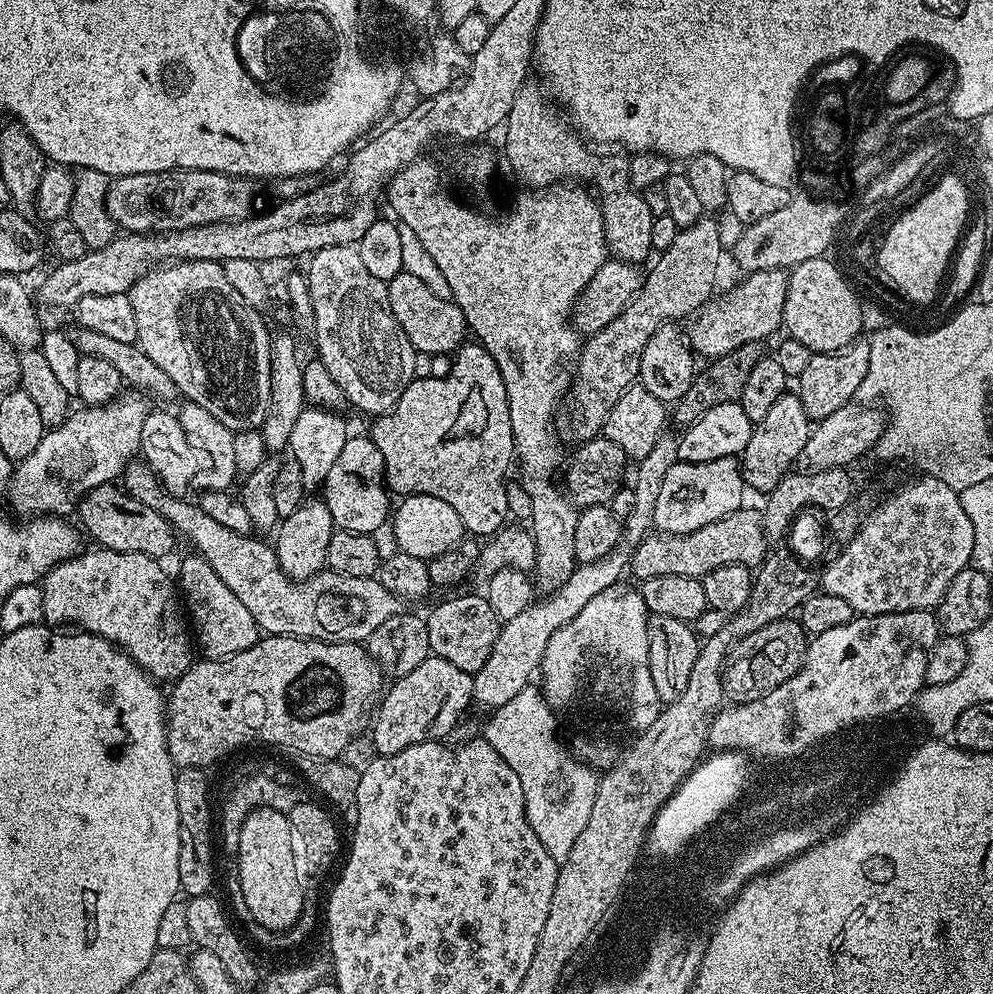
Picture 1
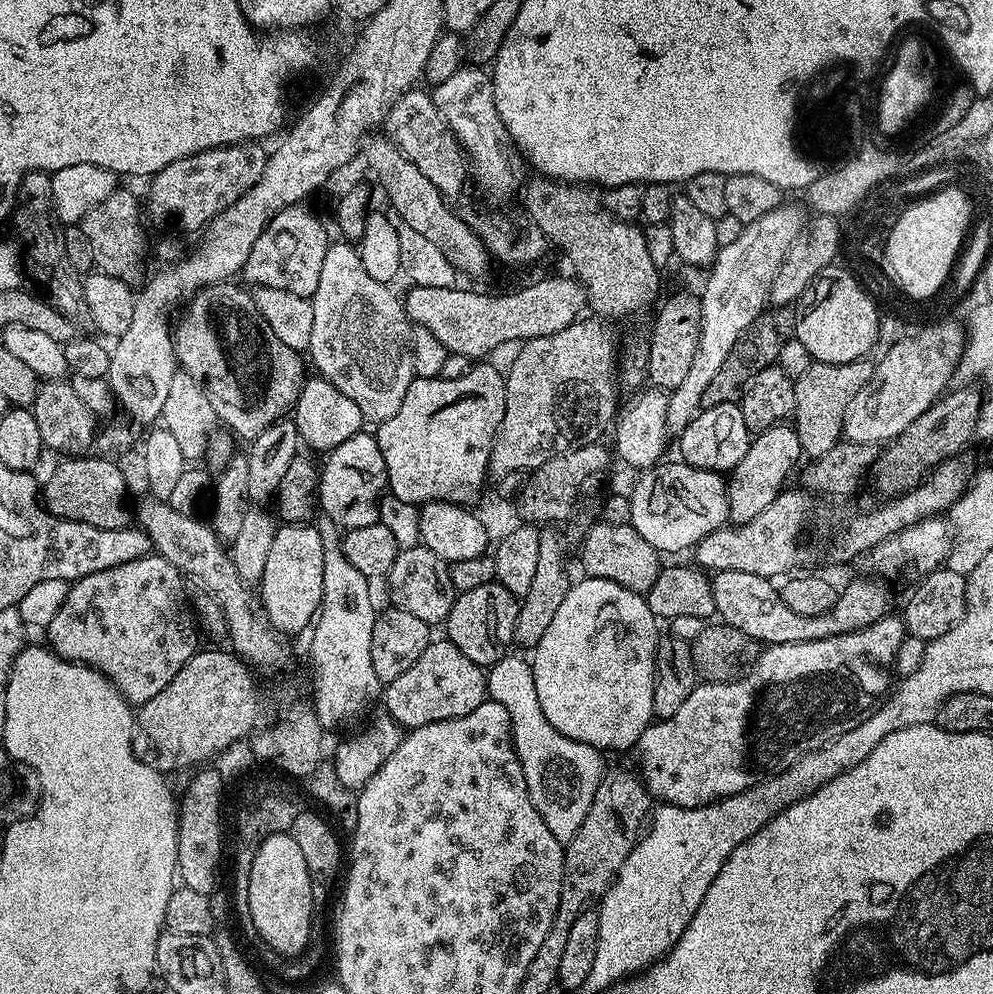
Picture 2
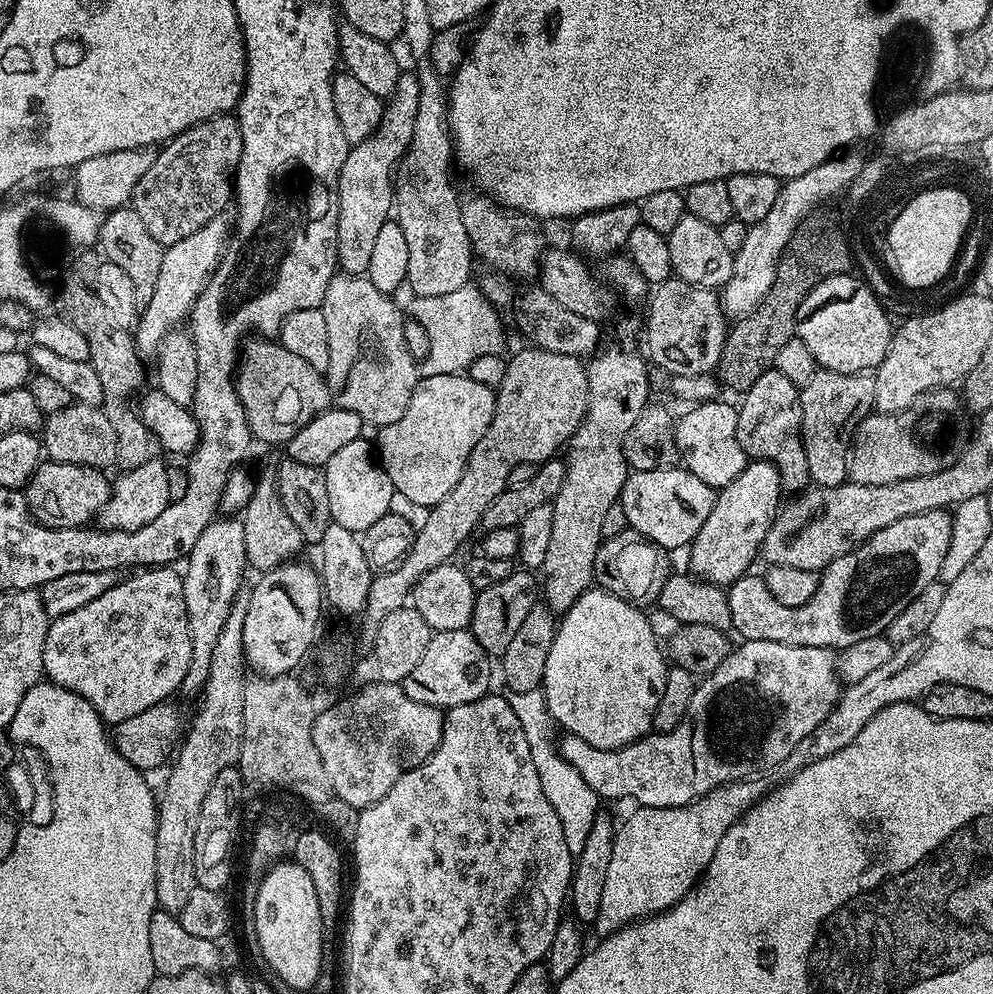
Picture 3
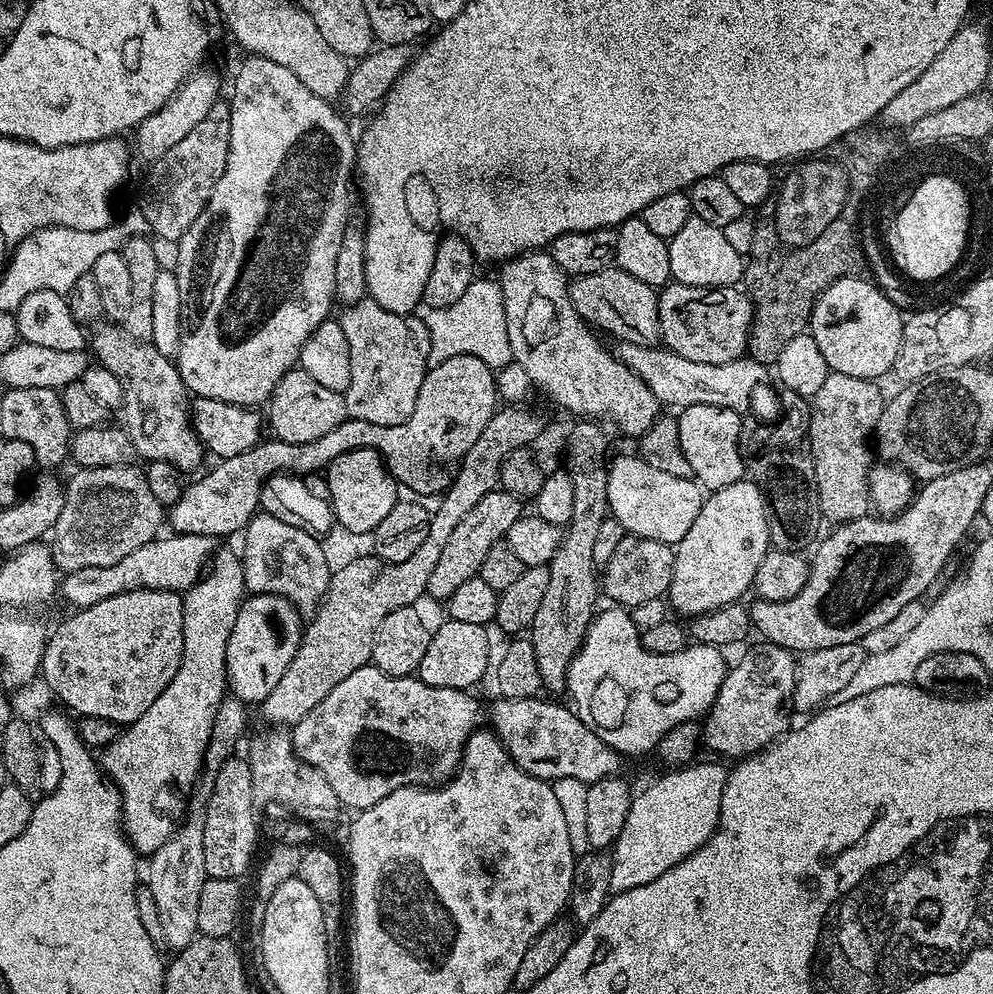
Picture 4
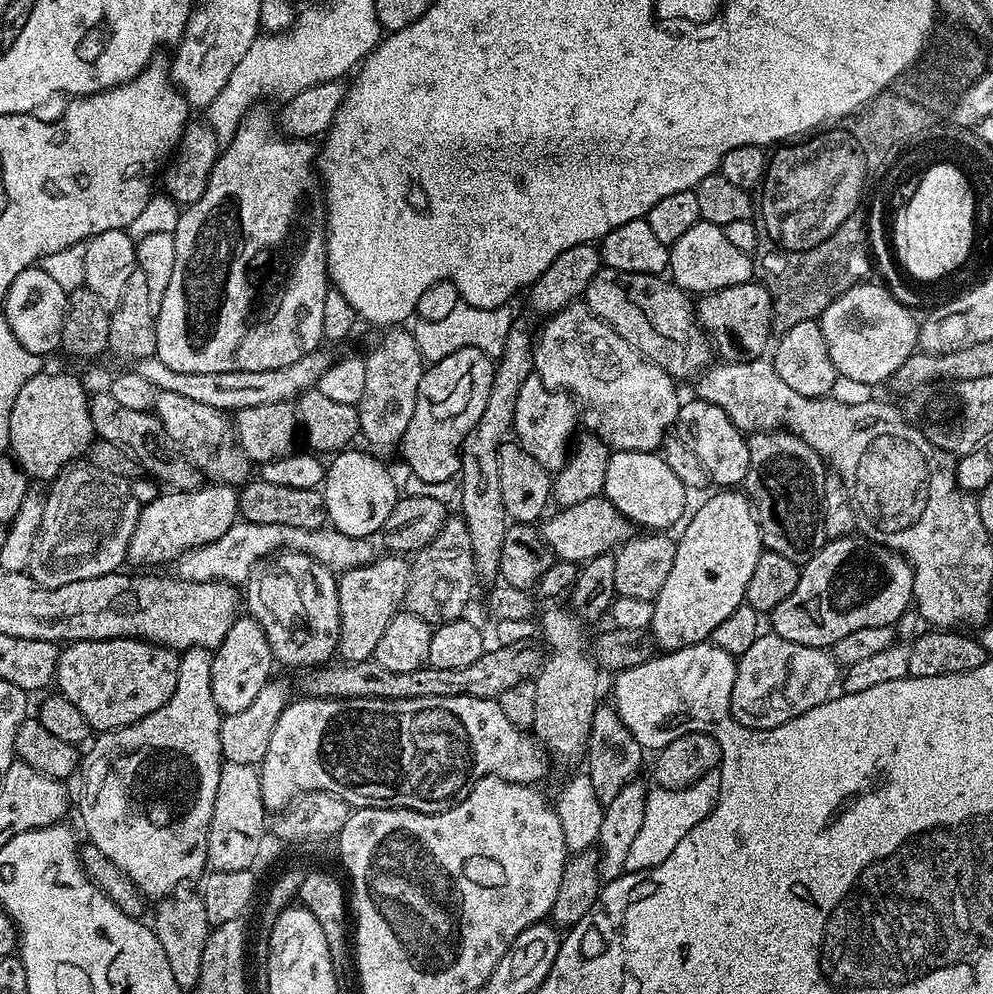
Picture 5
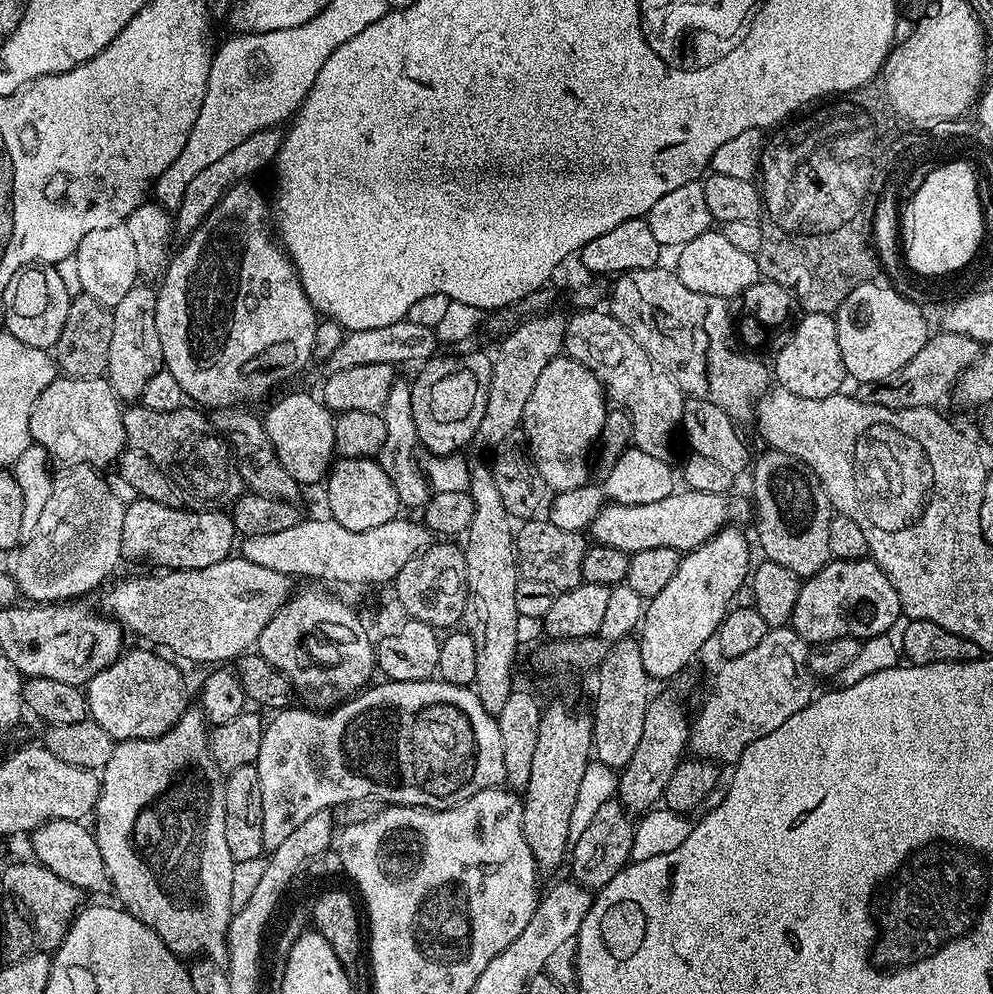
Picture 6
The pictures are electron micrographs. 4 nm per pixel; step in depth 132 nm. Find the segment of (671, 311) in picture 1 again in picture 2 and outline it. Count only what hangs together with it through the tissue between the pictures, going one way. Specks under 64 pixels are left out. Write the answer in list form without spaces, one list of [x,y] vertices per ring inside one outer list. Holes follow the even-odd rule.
[[[581,318],[575,324],[558,330],[558,334],[546,334],[542,338],[523,341],[520,353],[506,368],[506,410],[500,423],[496,440],[490,450],[488,471],[499,478],[511,471],[535,470],[550,458],[569,449],[595,444],[604,431],[613,427],[618,416],[616,388],[618,389],[618,344],[605,321],[600,318]]]

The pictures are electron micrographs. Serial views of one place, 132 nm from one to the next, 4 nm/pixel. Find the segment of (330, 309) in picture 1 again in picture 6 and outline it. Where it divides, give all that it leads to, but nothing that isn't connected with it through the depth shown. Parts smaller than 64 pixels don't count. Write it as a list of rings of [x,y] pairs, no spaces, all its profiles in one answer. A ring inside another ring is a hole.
[[[400,378],[393,379],[390,394],[386,394],[382,415],[386,422],[386,442],[382,442],[382,450],[378,457],[382,470],[386,470],[390,482],[394,482],[394,490],[398,490],[398,498],[405,509],[423,509],[428,503],[430,489],[421,461],[419,459],[416,461],[418,441],[412,413],[412,385],[407,379],[405,381]]]

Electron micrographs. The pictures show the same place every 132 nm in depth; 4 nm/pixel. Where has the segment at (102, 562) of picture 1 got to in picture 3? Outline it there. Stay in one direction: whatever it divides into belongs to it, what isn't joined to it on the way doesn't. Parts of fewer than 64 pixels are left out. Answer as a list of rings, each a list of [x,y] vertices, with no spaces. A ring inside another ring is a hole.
[[[153,566],[133,571],[131,574],[125,575],[128,576],[125,580],[123,577],[117,584],[110,586],[110,590],[103,592],[99,598],[94,598],[94,602],[86,602],[86,606],[82,606],[78,610],[70,610],[70,614],[57,616],[48,625],[46,642],[42,646],[44,676],[51,683],[86,698],[86,702],[90,702],[90,706],[94,706],[94,710],[100,715],[100,719],[104,721],[105,725],[111,726],[118,722],[126,722],[126,718],[134,718],[134,714],[142,714],[142,710],[150,710],[150,706],[165,703],[169,698],[172,698],[176,691],[178,693],[181,691],[186,678],[186,670],[192,661],[192,635],[188,629],[184,578],[179,571],[175,572],[176,570],[172,566]]]

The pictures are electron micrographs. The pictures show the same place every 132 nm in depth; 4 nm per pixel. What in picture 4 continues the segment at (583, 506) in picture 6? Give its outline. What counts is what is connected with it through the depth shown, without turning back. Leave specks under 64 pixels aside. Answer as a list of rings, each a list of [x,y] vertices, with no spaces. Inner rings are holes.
[[[622,454],[611,459],[607,478],[607,502],[609,513],[622,523],[625,533],[638,537],[648,537],[652,541],[675,545],[681,540],[691,523],[698,516],[704,501],[704,494],[696,481],[689,477],[663,473],[655,469],[638,454]]]

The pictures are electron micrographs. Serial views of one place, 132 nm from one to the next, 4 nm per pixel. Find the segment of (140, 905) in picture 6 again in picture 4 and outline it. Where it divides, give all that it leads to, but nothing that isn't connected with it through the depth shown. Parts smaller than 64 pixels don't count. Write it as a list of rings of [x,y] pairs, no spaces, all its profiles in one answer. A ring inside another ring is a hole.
[[[217,551],[210,561],[210,567],[196,581],[193,588],[183,593],[184,621],[182,622],[182,654],[178,674],[170,678],[170,686],[154,698],[146,714],[133,724],[127,725],[99,753],[98,763],[107,779],[115,784],[120,793],[120,811],[124,835],[140,854],[151,854],[171,838],[178,827],[178,821],[185,815],[186,800],[180,797],[180,788],[191,789],[202,775],[206,746],[218,714],[218,706],[225,699],[228,687],[226,674],[226,642],[230,642],[230,630],[234,630],[234,618],[245,599],[244,566],[239,555]]]

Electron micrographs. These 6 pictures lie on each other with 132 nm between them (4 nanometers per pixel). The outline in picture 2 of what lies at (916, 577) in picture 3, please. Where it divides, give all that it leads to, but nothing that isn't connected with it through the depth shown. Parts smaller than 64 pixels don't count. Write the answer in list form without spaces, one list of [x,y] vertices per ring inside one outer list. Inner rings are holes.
[[[726,570],[715,573],[711,577],[711,582],[716,616],[723,623],[734,626],[734,630],[742,630],[742,634],[746,634],[751,640],[767,646],[810,642],[856,632],[889,615],[888,588],[884,585],[886,583],[880,578],[871,579],[856,580],[853,584],[846,585],[837,595],[834,606],[829,612],[814,618],[794,614],[794,610],[790,610],[790,606],[786,606],[786,602],[778,598],[777,585],[769,577],[745,574],[742,570]]]

